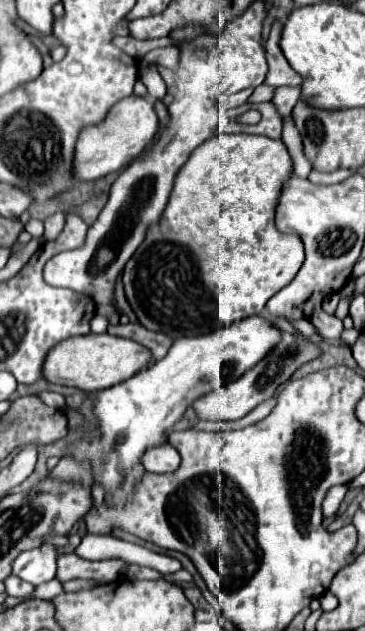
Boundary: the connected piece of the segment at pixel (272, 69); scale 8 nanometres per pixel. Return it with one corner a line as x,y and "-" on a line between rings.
275,19
267,45
265,45
265,53
267,53
267,79
265,85
271,87
297,87
301,85
301,75
297,71
291,69
291,65
287,63
287,59
283,57
281,49
279,49
279,37
281,37
281,21

